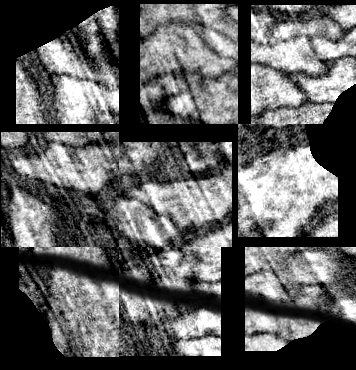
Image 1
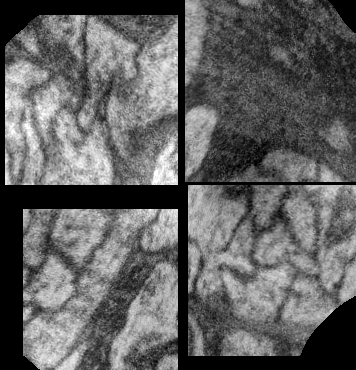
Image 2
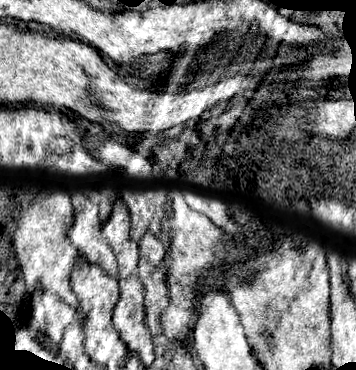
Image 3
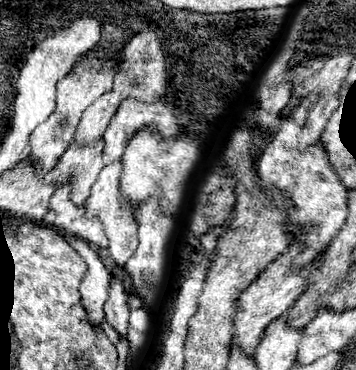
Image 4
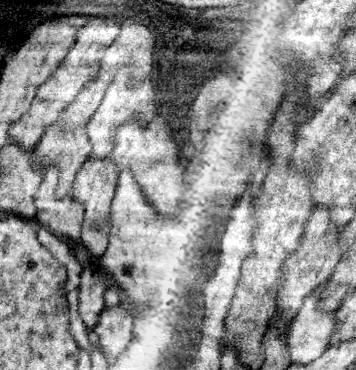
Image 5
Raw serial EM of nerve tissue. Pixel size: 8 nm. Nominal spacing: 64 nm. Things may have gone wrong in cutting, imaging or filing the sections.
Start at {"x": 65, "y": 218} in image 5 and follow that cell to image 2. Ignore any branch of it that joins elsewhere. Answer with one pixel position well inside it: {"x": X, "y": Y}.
{"x": 252, "y": 300}

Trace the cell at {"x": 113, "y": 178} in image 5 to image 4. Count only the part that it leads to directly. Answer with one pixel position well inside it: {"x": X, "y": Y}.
{"x": 105, "y": 201}

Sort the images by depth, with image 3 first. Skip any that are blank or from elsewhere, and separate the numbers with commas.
3, 1, 2, 4, 5

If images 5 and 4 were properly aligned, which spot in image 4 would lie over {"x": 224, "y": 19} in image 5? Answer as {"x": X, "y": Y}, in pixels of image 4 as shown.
{"x": 225, "y": 25}

